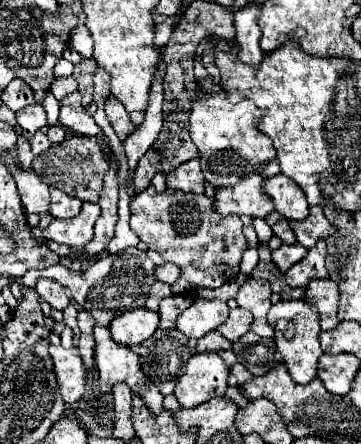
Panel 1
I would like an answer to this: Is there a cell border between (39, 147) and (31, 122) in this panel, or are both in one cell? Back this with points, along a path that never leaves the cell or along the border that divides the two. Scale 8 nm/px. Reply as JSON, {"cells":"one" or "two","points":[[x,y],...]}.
{"cells":"two","points":[[29,141],[32,139],[34,134],[36,134],[36,132],[42,130]]}

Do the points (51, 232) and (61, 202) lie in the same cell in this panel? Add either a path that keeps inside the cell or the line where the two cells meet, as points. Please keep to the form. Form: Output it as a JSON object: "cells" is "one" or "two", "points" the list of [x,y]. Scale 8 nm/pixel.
{"cells":"two","points":[[53,217],[61,219],[74,218],[74,216],[77,216],[80,213],[80,210],[83,206],[83,202]]}

